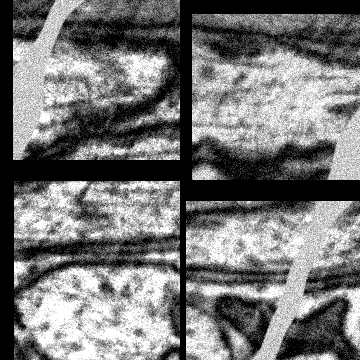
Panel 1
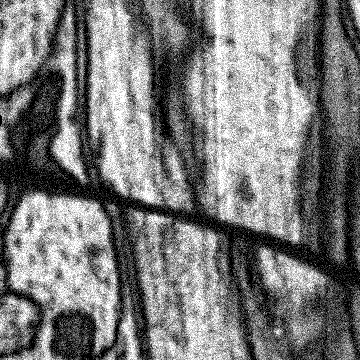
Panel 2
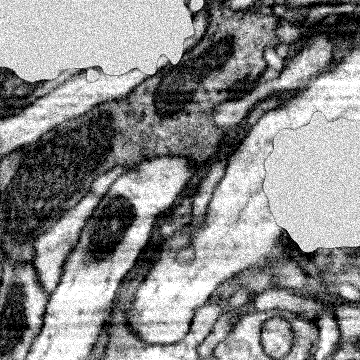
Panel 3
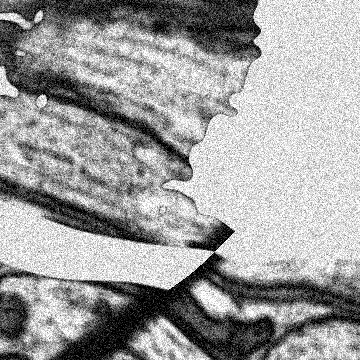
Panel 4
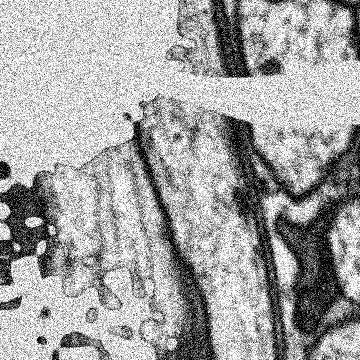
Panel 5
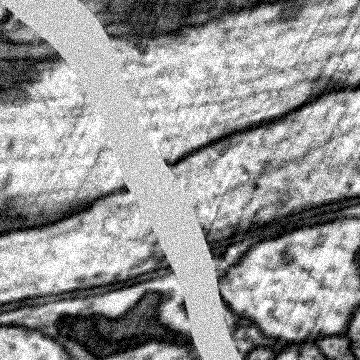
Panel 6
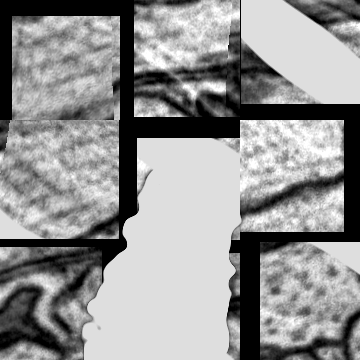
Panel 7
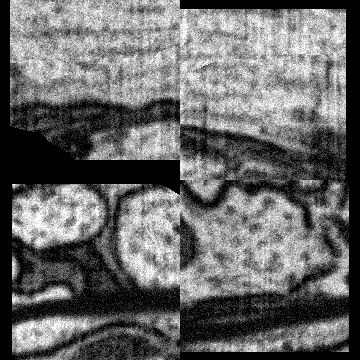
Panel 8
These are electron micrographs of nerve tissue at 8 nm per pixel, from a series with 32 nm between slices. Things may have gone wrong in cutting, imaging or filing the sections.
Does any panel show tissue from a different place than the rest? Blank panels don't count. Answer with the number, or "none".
3

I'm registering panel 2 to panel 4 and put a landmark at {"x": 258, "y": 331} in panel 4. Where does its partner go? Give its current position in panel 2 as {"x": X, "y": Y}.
{"x": 51, "y": 96}

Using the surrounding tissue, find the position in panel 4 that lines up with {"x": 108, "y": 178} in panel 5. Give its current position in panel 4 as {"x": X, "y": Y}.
{"x": 175, "y": 103}

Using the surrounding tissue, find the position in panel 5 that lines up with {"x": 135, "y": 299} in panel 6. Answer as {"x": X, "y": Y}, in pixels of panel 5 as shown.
{"x": 282, "y": 239}

